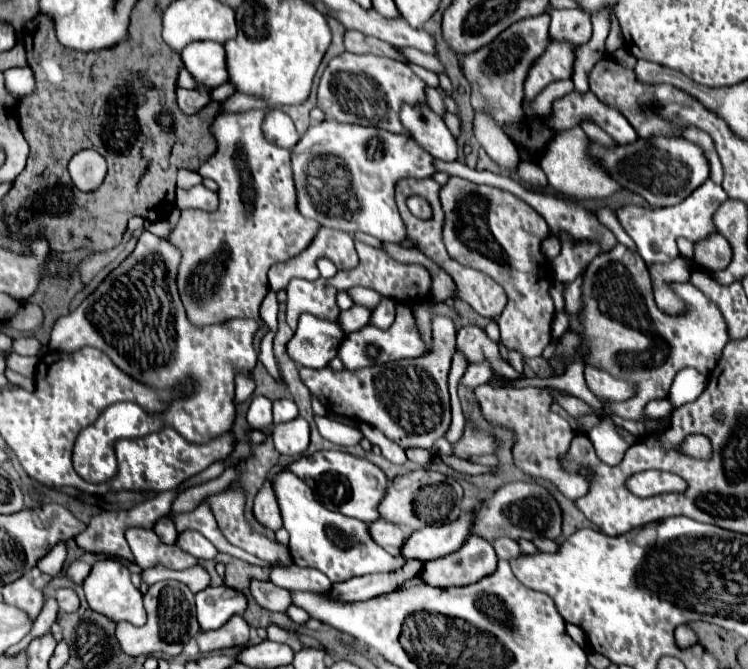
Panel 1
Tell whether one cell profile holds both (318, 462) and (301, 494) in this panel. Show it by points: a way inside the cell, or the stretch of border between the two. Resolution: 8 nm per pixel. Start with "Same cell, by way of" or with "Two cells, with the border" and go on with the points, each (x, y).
Two cells, with the border (286, 470), (292, 471), (299, 479), (302, 479), (309, 485), (314, 491), (317, 501), (320, 501), (331, 511), (366, 521), (369, 524)

